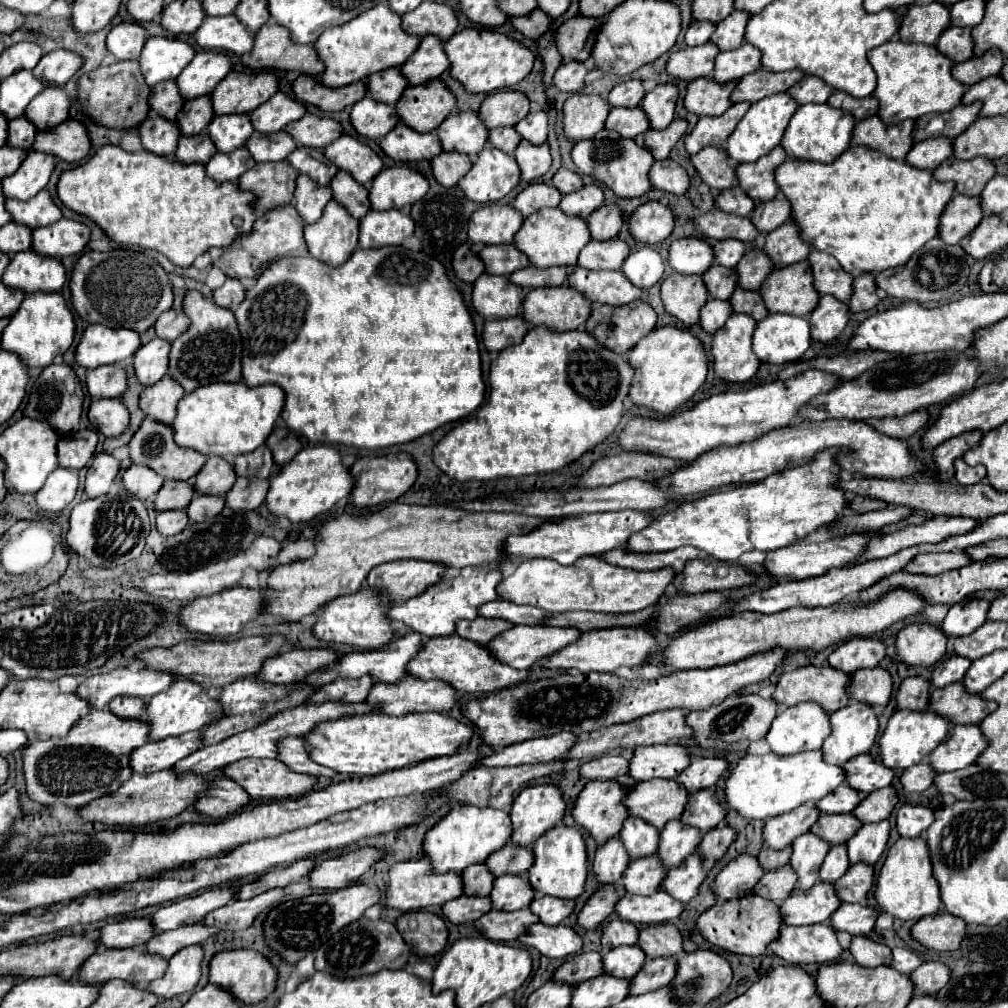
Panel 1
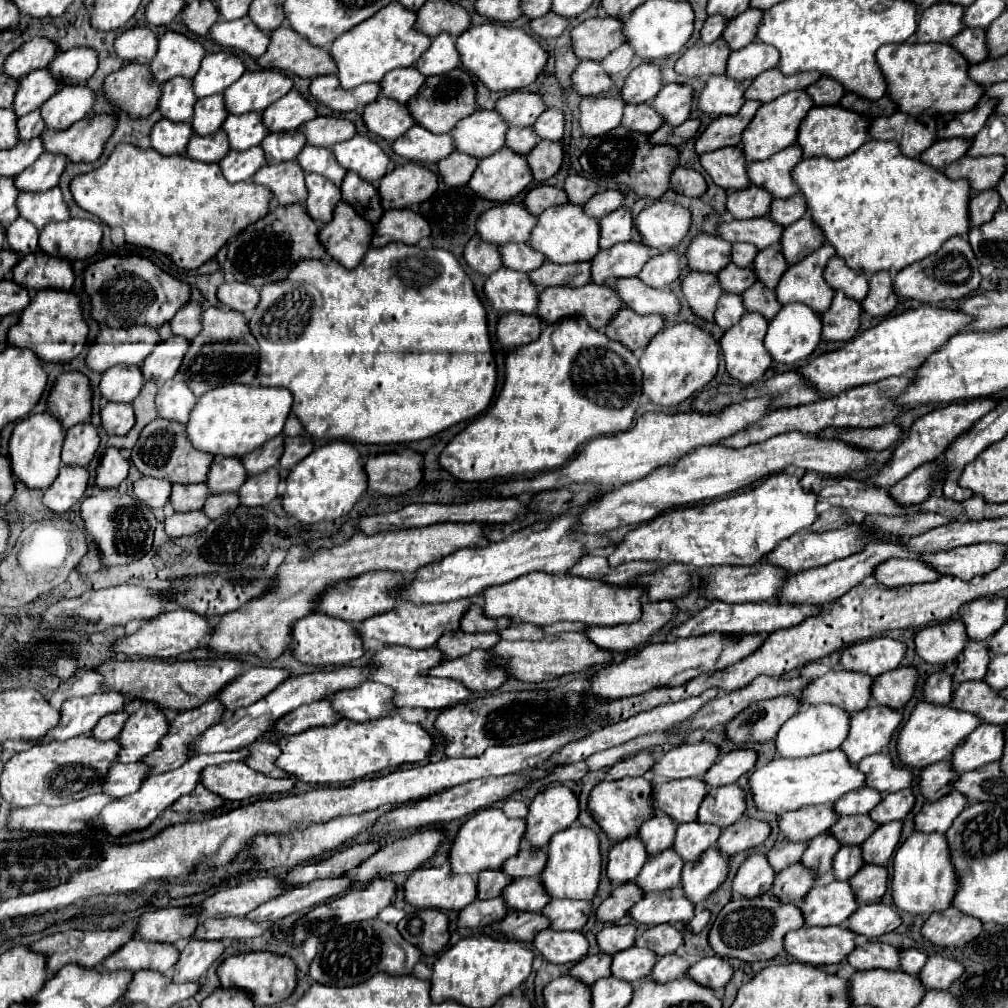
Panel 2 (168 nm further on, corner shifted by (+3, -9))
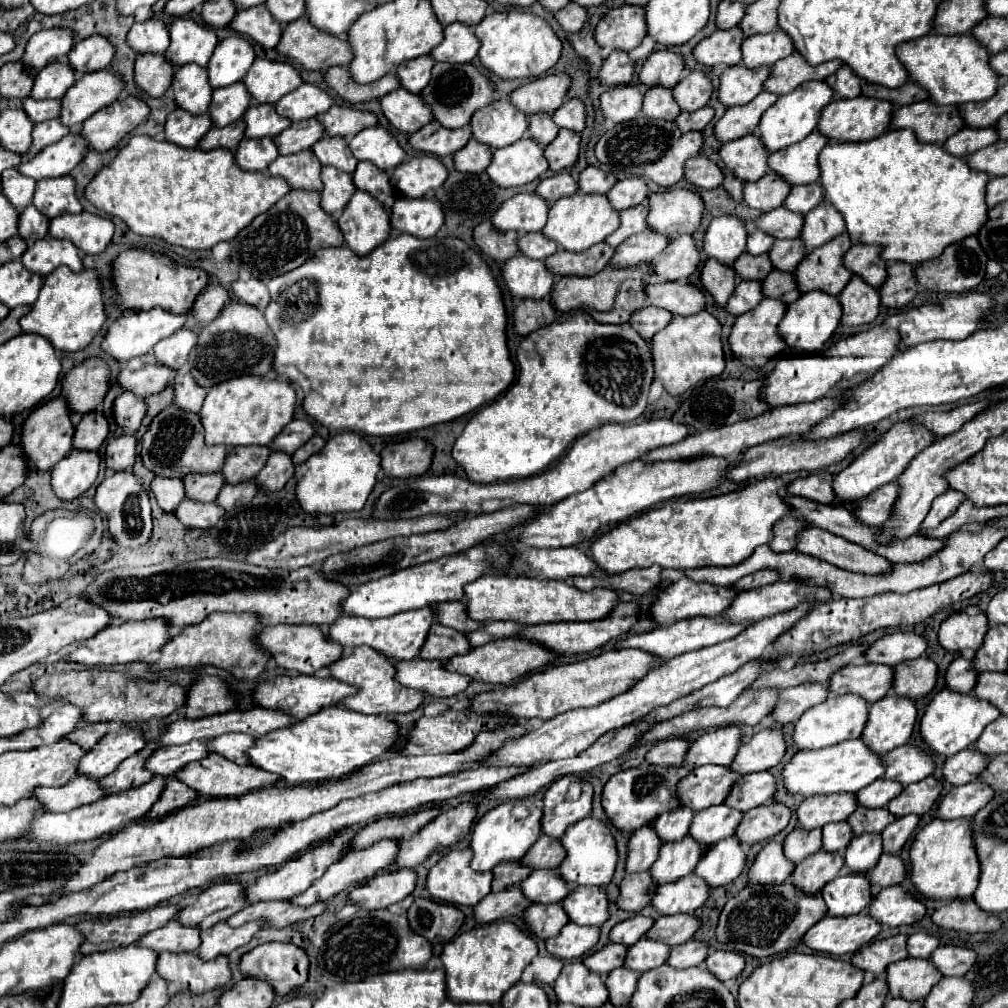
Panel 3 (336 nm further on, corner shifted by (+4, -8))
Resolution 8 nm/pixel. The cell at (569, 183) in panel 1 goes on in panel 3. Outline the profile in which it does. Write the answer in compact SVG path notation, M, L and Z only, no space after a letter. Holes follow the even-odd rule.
M586 167L582 173L580 173L580 179L578 179L578 189L582 193L598 193L598 195L604 195L612 189L612 185L616 183L616 177L612 173L604 173L602 169L598 167Z

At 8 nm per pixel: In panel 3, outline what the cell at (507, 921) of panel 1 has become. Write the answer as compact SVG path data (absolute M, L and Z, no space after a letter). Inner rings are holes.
M532 903L522 913L522 921L526 923L526 927L532 933L536 933L536 937L548 939L548 937L556 937L558 935L562 925L568 923L568 917L566 917L566 913L564 913L560 903L554 903L554 905Z

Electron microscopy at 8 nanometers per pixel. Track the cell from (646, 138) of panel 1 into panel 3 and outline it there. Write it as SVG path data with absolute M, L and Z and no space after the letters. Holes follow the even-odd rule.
M702 107L702 109L692 111L692 113L680 113L676 117L676 125L684 133L688 133L688 131L702 131L712 121L712 117L714 117L714 109Z

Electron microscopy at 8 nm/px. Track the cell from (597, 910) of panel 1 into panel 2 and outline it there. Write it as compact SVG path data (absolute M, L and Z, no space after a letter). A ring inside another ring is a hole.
M637 882L621 884L613 890L613 894L597 908L597 920L601 922L617 922L625 914L629 914L631 906L643 898L643 890L637 886Z

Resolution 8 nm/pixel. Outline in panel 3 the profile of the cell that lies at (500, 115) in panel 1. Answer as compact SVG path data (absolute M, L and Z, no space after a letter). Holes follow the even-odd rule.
M546 75L516 89L510 95L510 101L514 101L514 107L522 109L528 117L534 113L554 113L564 103L568 87L568 75Z

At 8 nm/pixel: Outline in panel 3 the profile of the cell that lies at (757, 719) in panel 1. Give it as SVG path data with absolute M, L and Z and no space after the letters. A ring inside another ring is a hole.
M806 683L798 687L790 687L778 693L778 705L774 705L774 713L770 713L770 719L778 725L794 723L800 719L800 715L826 701L828 697L828 687L818 685L818 683Z

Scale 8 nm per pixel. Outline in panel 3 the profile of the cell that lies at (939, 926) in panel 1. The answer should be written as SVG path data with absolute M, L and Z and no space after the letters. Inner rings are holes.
M954 899L944 903L932 913L932 921L940 929L952 929L960 933L986 933L1000 929L1000 919L978 909L972 899Z

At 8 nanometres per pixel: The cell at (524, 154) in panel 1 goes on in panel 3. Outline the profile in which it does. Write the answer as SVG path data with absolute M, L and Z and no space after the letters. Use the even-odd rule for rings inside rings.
M562 129L558 137L544 149L544 157L550 165L550 171L558 173L576 163L578 151L580 151L580 133Z

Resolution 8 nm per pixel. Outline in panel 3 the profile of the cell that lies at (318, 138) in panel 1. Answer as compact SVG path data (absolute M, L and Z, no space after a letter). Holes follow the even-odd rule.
M332 105L332 109L318 115L316 119L324 125L326 135L348 137L348 139L352 139L358 131L376 125L376 117L372 113L356 111L350 107L338 107L338 105Z

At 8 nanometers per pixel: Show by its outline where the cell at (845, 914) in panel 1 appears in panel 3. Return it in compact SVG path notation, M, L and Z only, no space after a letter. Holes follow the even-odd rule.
M896 885L896 887L880 889L874 895L874 899L866 911L880 925L900 927L900 925L912 925L912 923L920 921L926 913L926 907L922 901L914 899L900 885ZM904 921L908 921L908 923L904 923Z

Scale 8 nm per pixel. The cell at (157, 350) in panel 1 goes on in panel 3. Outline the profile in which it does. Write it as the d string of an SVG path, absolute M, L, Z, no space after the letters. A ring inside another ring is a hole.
M178 329L178 333L162 339L158 345L154 345L152 353L154 353L158 363L178 371L186 363L190 349L196 345L196 339L198 337L194 331Z

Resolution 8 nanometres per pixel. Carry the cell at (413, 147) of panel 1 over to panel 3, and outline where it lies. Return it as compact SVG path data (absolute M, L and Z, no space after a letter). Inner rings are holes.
M430 121L428 125L424 125L416 133L412 133L408 143L412 149L416 149L420 153L444 157L444 155L452 155L458 149L462 149L470 141L470 137L472 137L470 127L446 129L438 121Z

